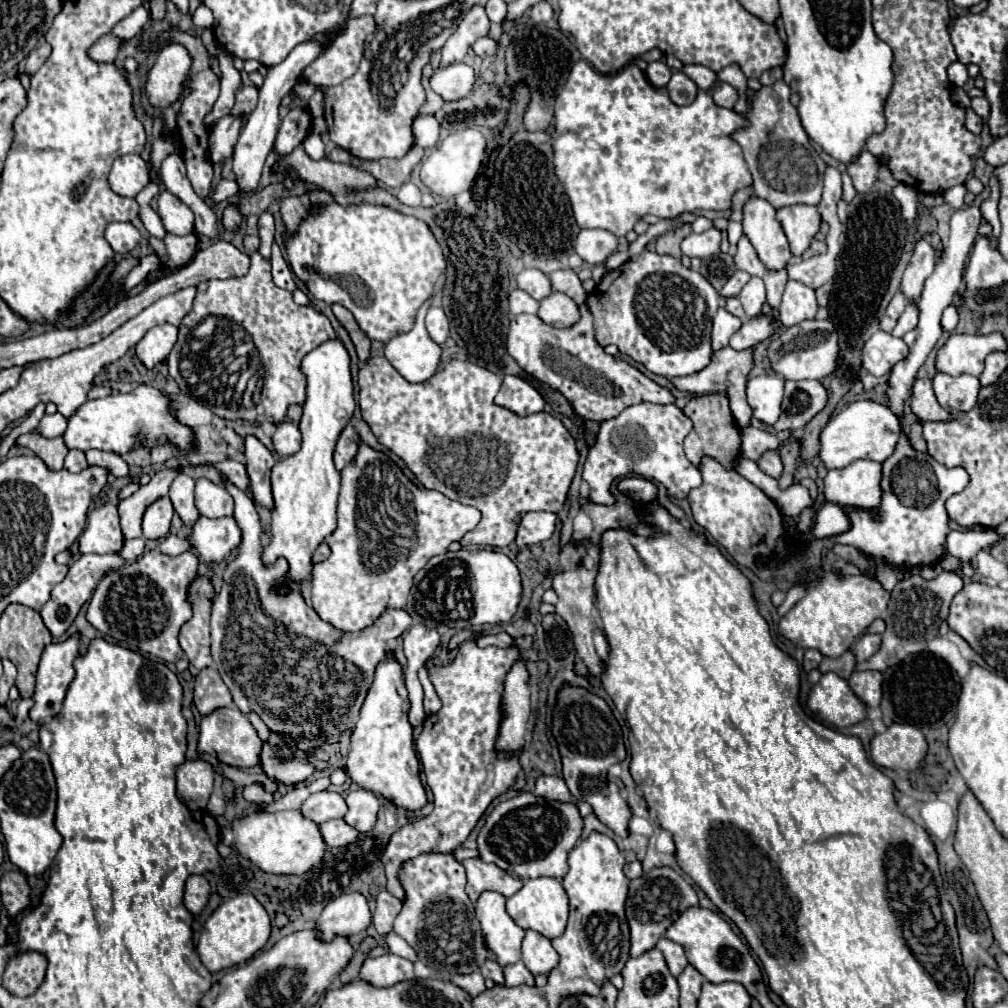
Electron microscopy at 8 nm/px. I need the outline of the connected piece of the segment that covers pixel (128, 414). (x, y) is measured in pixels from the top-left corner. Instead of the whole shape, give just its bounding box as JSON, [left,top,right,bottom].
[63,384,197,454]

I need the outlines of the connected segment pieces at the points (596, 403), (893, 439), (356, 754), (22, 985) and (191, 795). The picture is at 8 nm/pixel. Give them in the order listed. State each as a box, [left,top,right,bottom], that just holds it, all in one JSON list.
[[507,304,675,420],[819,400,901,470],[345,654,427,810],[3,950,47,996],[177,760,213,810]]

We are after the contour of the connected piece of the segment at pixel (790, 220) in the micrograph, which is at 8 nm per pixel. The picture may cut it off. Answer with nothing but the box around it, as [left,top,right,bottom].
[777,204,821,256]

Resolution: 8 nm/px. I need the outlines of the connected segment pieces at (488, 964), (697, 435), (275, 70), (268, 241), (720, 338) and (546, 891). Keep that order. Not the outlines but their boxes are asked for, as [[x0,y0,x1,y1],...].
[[481,960,503,984],[683,394,739,468],[233,30,337,192],[259,212,275,258],[713,308,741,350],[507,876,569,940]]

